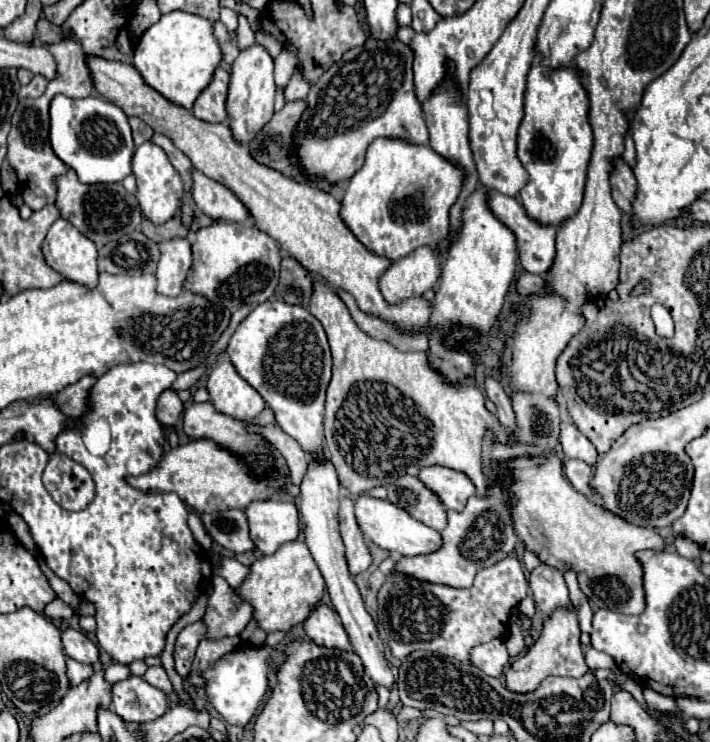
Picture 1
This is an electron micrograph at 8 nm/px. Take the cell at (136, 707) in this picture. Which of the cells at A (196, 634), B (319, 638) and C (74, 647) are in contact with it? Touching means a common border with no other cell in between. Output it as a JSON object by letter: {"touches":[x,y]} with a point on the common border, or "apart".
{"A":"apart","B":"apart","C":"apart"}

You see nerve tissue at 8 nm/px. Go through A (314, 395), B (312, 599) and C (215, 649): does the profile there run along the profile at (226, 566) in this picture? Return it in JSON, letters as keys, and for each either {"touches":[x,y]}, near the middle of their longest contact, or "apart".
{"A":"apart","B":{"touches":[245,579]},"C":"apart"}

